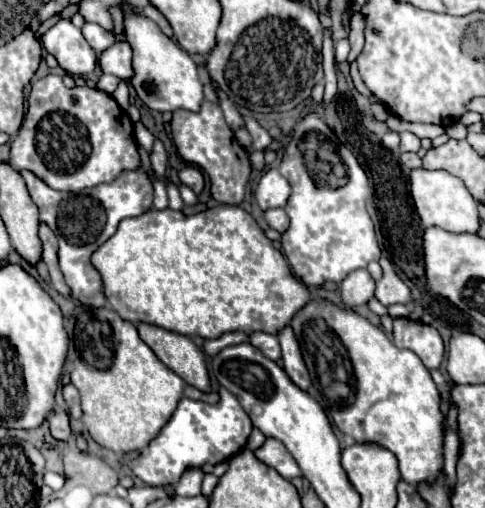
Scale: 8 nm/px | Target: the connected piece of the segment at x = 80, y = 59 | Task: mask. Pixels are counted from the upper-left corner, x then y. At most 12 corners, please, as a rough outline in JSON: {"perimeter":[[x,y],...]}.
{"perimeter":[[60,19],[42,35],[44,49],[70,75],[96,69],[82,31]]}

